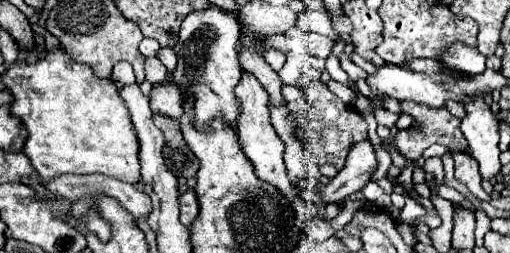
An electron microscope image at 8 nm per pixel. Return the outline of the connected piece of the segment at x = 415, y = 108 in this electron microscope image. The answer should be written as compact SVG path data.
M400 102L402 112L410 114L418 128L398 130L394 142L408 160L418 160L432 144L452 148L452 152L468 150L468 142L460 130L460 120L444 108L424 108L412 102Z

